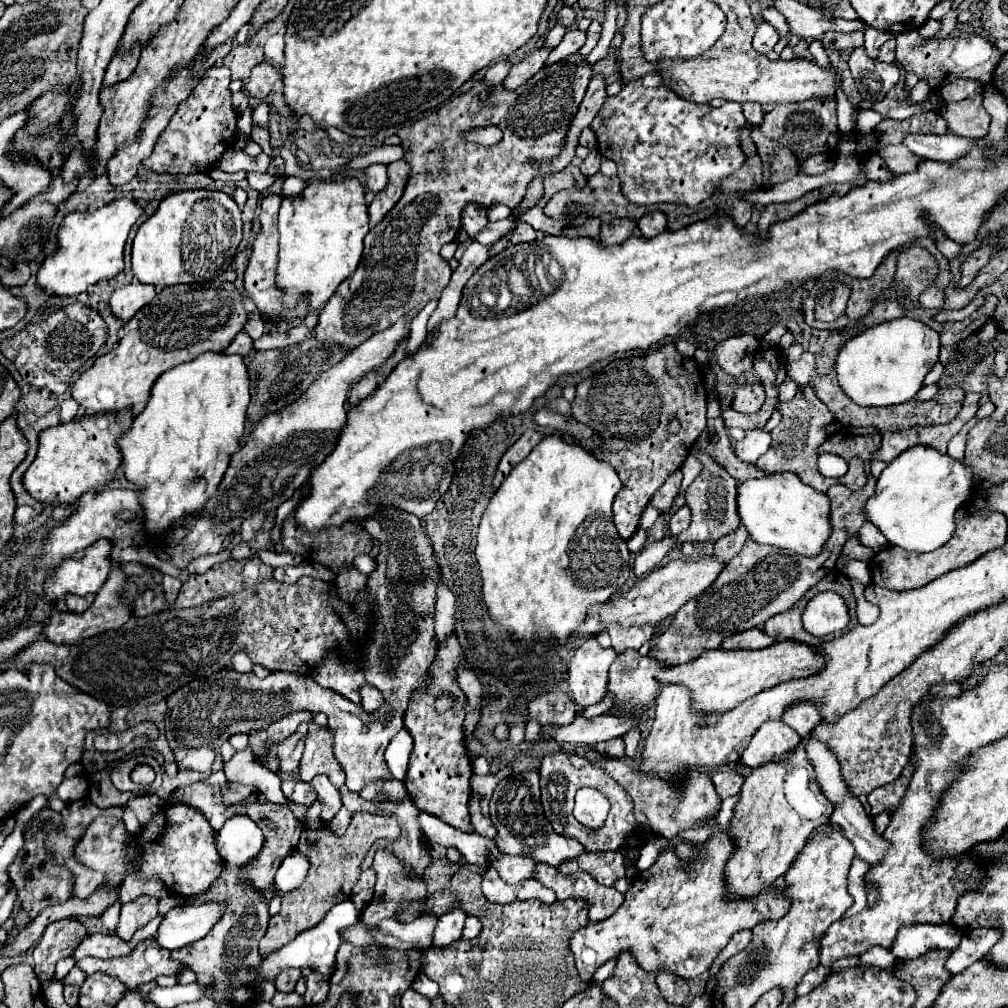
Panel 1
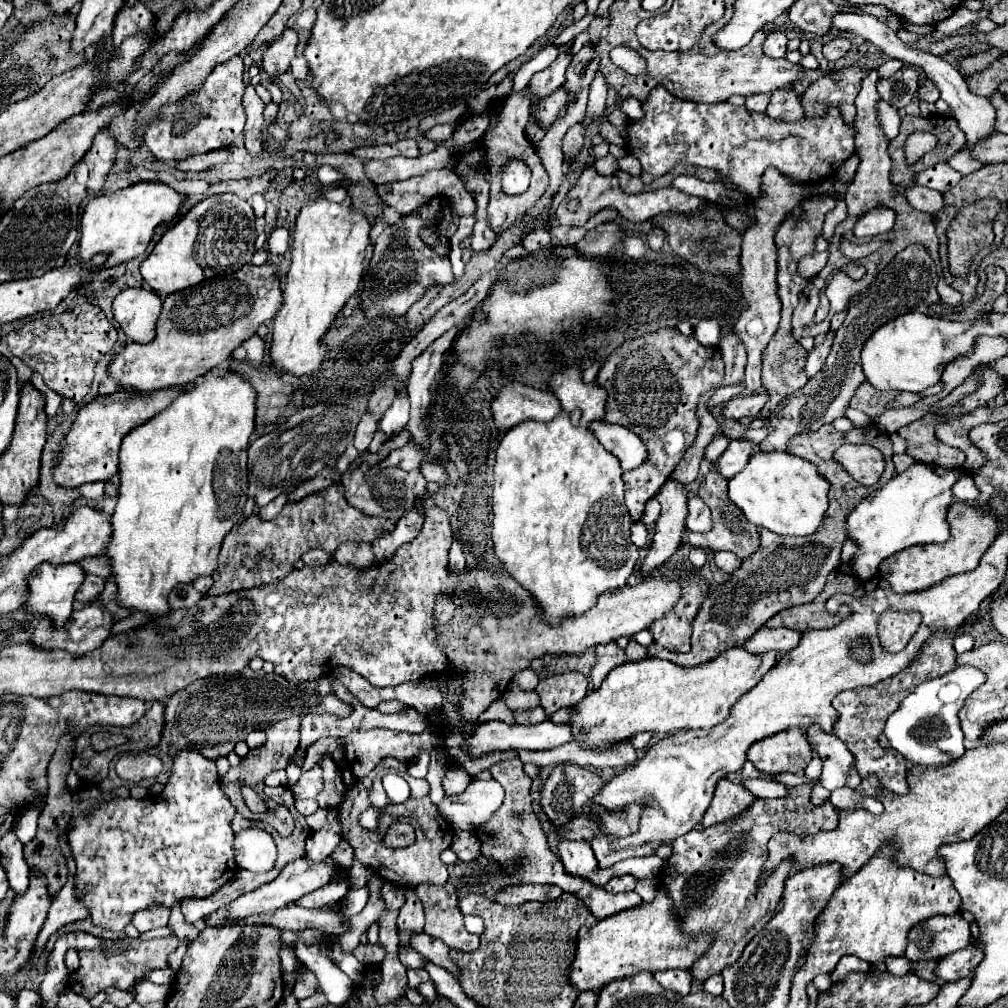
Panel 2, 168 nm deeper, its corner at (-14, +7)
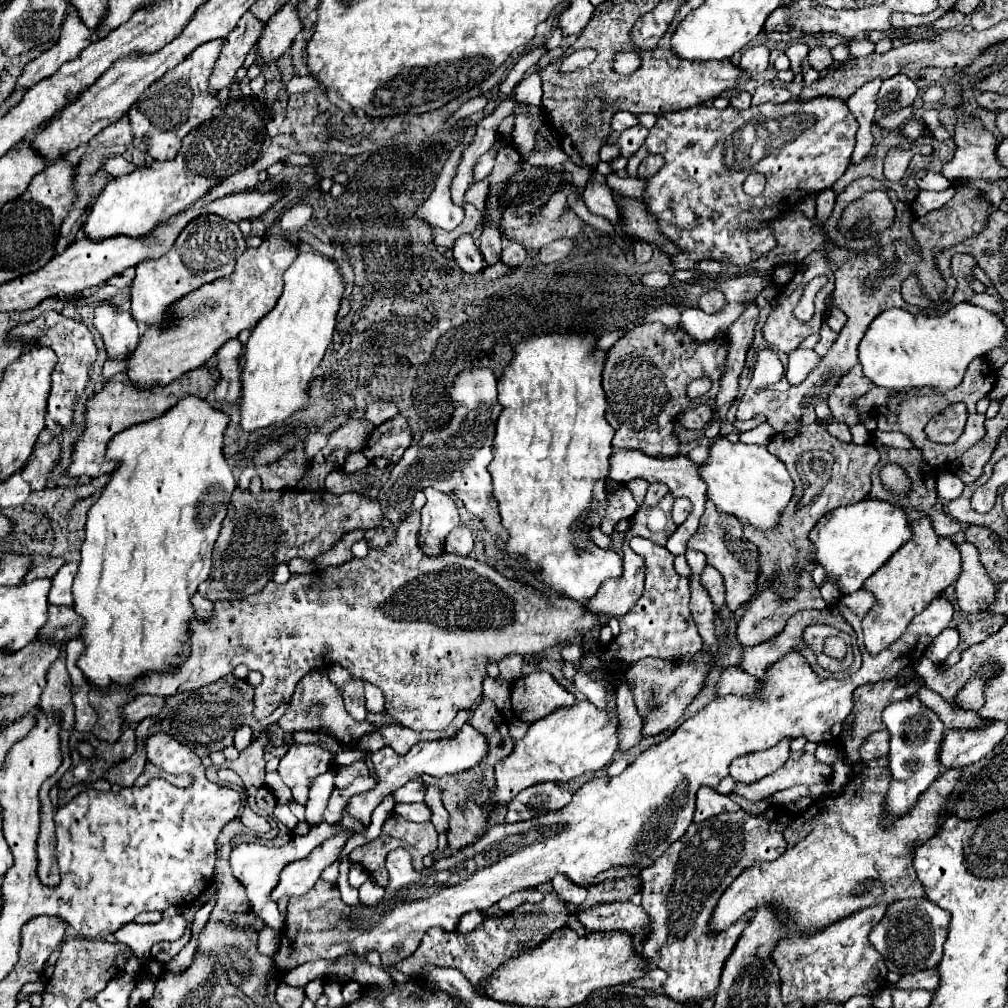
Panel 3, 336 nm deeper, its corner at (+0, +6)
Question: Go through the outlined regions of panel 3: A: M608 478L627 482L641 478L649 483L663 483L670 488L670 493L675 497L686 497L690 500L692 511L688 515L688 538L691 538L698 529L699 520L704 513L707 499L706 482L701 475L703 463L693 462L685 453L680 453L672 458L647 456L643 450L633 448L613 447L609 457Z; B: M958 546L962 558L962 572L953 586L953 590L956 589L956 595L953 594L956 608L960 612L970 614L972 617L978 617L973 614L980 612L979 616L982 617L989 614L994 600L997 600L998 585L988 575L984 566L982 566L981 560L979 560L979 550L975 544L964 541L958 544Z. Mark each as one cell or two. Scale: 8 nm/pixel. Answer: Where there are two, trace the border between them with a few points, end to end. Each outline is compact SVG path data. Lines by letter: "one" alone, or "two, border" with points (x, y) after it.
A: one
B: one

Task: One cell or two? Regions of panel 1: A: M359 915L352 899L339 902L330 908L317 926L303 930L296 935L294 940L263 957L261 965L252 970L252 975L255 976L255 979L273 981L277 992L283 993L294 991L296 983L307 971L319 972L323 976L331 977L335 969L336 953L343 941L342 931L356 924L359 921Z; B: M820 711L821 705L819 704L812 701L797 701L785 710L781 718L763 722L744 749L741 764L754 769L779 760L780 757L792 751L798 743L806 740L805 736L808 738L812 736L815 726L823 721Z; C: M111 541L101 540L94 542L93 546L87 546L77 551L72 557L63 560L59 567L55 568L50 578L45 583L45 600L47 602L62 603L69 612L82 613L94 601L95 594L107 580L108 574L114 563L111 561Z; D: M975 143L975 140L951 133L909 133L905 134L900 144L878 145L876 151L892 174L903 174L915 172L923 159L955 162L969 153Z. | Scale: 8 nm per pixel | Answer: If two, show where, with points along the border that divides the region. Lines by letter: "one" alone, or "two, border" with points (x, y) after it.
A: two, border (305, 972), (296, 968), (286, 968), (272, 980)
B: two, border (781, 718), (792, 729), (803, 740)
C: two, border (94, 595), (78, 595), (69, 592), (64, 597), (63, 602)
D: two, border (901, 142), (905, 147), (923, 158)

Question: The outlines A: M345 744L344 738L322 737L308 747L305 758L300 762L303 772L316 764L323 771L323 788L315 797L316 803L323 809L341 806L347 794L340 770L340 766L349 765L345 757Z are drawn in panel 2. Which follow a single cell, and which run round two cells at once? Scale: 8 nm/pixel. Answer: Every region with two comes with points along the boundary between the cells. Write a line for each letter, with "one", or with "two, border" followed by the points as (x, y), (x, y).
A: two, border (317, 763), (327, 753), (339, 766)

